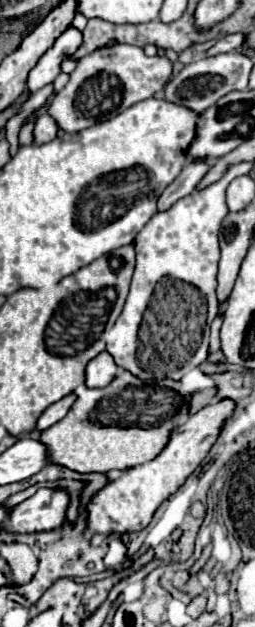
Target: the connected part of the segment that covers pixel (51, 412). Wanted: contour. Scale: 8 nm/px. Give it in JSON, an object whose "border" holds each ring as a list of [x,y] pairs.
{"border":[[[75,393],[63,397],[63,399],[59,399],[57,403],[53,403],[51,407],[47,407],[47,409],[43,411],[43,415],[39,417],[39,421],[37,421],[37,431],[45,431],[47,427],[51,427],[51,425],[55,425],[57,421],[61,421],[61,419],[67,415],[67,411],[71,409],[73,401],[75,401]]]}

